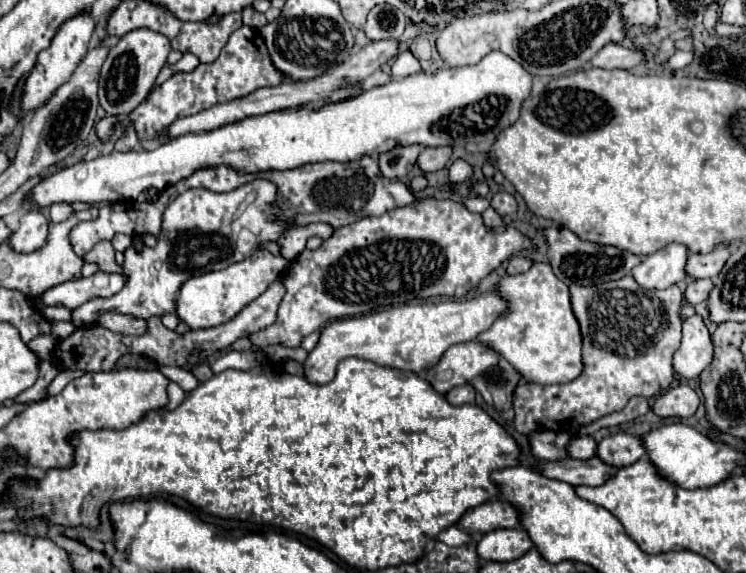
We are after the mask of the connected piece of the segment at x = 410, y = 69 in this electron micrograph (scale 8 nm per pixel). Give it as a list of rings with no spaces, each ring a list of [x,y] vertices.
[[[410,51],[400,53],[392,63],[392,79],[404,79],[418,71],[420,71],[420,61]]]

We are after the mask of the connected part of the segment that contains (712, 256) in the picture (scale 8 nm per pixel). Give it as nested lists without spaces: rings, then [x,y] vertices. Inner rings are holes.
[[[720,243],[716,245],[710,253],[690,253],[688,255],[688,263],[686,263],[686,273],[694,279],[704,279],[704,277],[716,277],[724,263],[728,261],[730,255],[730,245],[728,243]]]

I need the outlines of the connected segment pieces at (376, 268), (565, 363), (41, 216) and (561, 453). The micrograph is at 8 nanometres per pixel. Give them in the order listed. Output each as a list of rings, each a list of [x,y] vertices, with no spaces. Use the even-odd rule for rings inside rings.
[[[428,199],[420,201],[416,207],[392,209],[380,217],[364,217],[348,227],[336,229],[336,233],[330,239],[326,239],[320,249],[304,249],[304,253],[280,277],[286,287],[286,295],[280,303],[276,323],[266,327],[264,331],[252,333],[250,341],[256,347],[268,347],[274,343],[286,347],[300,347],[304,337],[326,325],[330,319],[388,309],[400,303],[408,303],[412,301],[412,297],[424,299],[434,295],[446,295],[460,299],[470,289],[474,289],[480,283],[480,279],[484,279],[488,273],[500,267],[508,257],[512,257],[518,251],[534,249],[536,245],[530,241],[530,237],[520,233],[516,227],[508,225],[488,229],[478,213],[470,213],[464,205],[450,199]]]
[[[534,263],[522,275],[506,275],[498,293],[510,303],[510,313],[498,317],[488,331],[478,335],[478,341],[488,343],[508,359],[526,381],[552,385],[578,379],[584,371],[580,323],[572,315],[570,289],[554,275],[550,263]]]
[[[36,211],[24,213],[18,231],[14,231],[8,239],[8,245],[20,253],[30,253],[40,249],[46,243],[48,223],[50,219],[46,213],[36,213]]]
[[[536,431],[532,433],[532,453],[544,461],[556,461],[566,459],[568,451],[568,439],[572,439],[570,433],[554,433],[554,431]]]

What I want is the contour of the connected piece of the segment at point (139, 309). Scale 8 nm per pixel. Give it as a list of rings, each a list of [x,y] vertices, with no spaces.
[[[256,179],[230,193],[188,189],[164,211],[156,247],[134,249],[134,245],[130,245],[124,251],[124,289],[110,299],[86,301],[72,311],[72,323],[76,327],[82,327],[82,323],[92,325],[98,315],[108,311],[136,319],[176,315],[176,295],[180,291],[180,283],[196,275],[220,271],[250,257],[260,245],[280,239],[290,225],[292,219],[284,219],[284,215],[276,211],[276,187],[272,187],[266,179]]]

